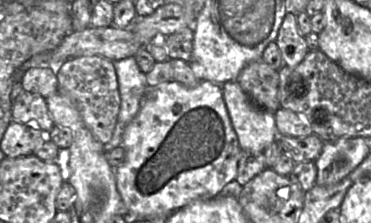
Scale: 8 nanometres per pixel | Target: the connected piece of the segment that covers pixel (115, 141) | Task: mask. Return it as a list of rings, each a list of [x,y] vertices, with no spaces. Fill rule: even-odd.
[[[135,56],[113,61],[121,96],[117,123],[109,142],[104,144],[105,152],[121,146],[126,126],[137,115],[148,89],[146,74],[141,71]]]

